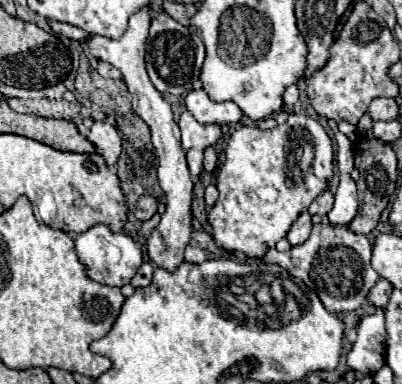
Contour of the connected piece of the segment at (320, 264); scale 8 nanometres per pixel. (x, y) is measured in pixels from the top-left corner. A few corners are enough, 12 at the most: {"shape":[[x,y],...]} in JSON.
{"shape":[[312,226],[304,244],[268,250],[328,312],[362,306],[378,282],[372,242]]}

